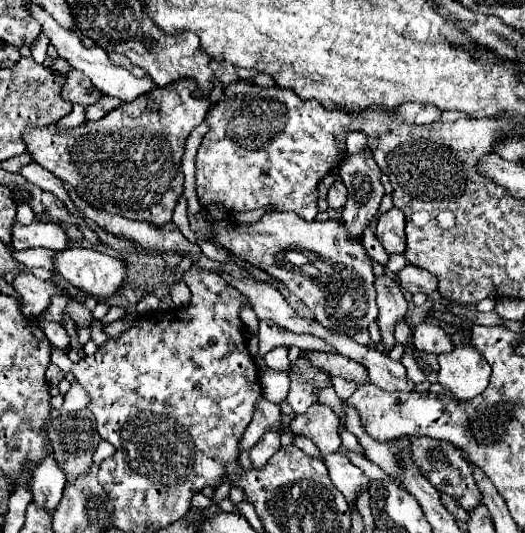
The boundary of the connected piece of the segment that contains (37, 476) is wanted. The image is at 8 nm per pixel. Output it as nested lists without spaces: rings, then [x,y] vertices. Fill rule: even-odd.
[[[46,457],[38,467],[34,469],[34,475],[30,479],[30,491],[34,495],[34,503],[44,507],[50,515],[54,515],[54,509],[58,507],[58,501],[62,499],[62,491],[66,485],[66,477],[58,463],[50,457]]]

